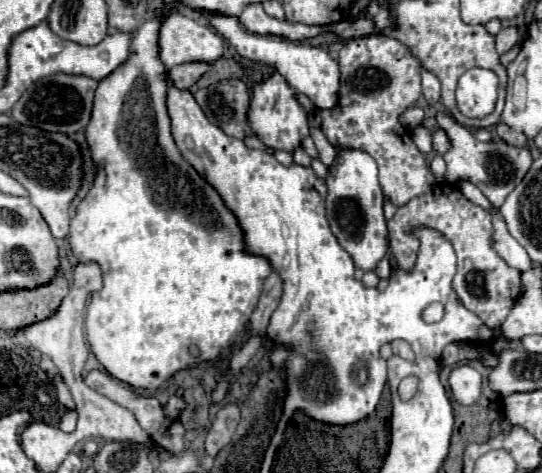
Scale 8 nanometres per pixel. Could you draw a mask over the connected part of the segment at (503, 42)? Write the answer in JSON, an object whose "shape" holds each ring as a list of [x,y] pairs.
{"shape":[[[506,27],[496,35],[496,51],[502,55],[508,49],[512,49],[520,41],[520,31],[518,27]]]}

